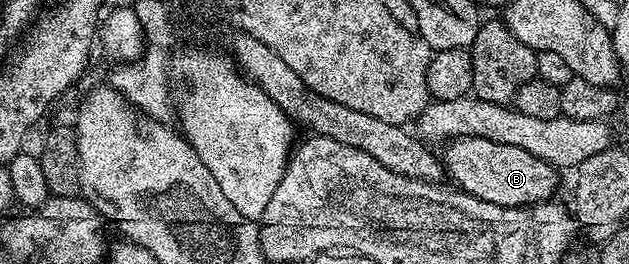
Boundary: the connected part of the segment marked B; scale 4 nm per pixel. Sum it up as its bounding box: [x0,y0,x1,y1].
[444,136,559,208]

